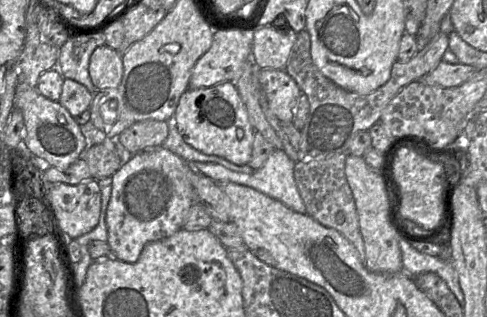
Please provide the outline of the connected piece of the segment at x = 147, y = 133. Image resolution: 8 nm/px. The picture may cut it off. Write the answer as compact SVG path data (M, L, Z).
M144 120L125 129L118 136L118 143L130 154L142 152L145 149L162 146L169 133L166 121Z

